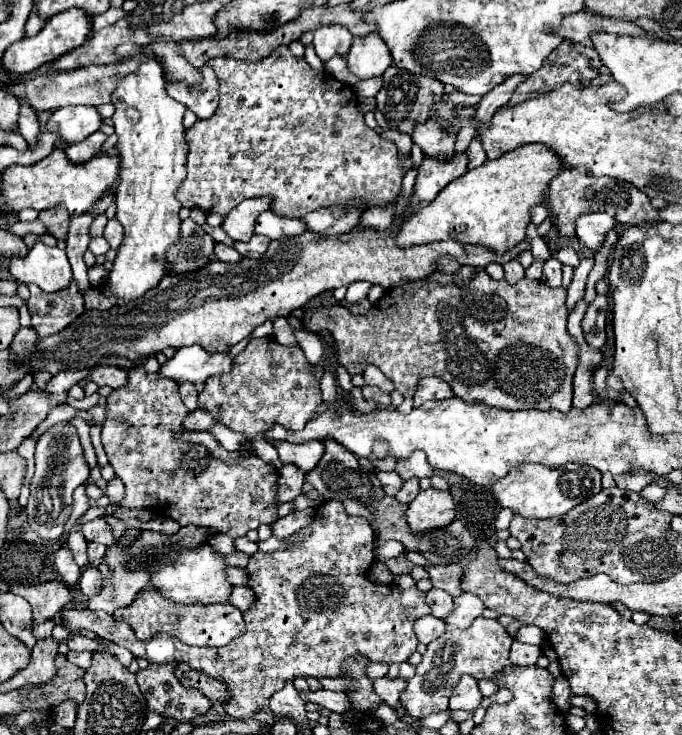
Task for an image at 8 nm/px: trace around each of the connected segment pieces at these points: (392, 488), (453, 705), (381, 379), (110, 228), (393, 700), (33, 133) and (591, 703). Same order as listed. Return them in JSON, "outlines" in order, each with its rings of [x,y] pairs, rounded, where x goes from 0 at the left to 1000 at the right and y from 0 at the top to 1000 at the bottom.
{"outlines":[[[[570,641],[570,644],[553,644],[556,654],[559,654],[559,663],[567,673],[582,673],[582,668],[591,663],[591,654],[588,649],[579,644],[579,641]]],[[[679,918],[670,935],[664,937],[658,965],[682,965],[682,967],[696,967],[705,959],[705,940],[699,932],[699,924]]],[[[538,497],[532,513],[535,513],[535,524],[550,524],[550,527],[556,527],[565,535],[573,535],[579,529],[573,516],[559,502],[553,502],[550,497]]],[[[160,298],[151,322],[160,325],[163,339],[174,339],[174,333],[177,333],[177,328],[180,328],[180,309],[177,309],[177,303],[174,303],[172,298]]],[[[559,921],[559,924],[550,924],[547,928],[550,943],[553,943],[565,956],[575,961],[575,963],[585,956],[585,946],[591,943],[591,935],[597,935],[597,927],[594,927],[594,924]]],[[[29,135],[28,141],[28,178],[40,195],[43,195],[43,199],[48,201],[53,197],[51,190],[54,190],[59,170],[51,152],[44,147],[41,140],[35,135]]],[[[837,946],[834,948],[834,956],[837,959],[843,959],[843,962],[855,962],[861,970],[872,970],[875,967],[875,956],[872,956],[872,951],[867,951],[867,948],[858,948],[858,946]]]]}

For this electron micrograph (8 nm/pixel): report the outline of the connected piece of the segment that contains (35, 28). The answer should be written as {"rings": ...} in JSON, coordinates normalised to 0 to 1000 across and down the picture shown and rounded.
{"rings":[[[48,10],[48,15],[43,18],[43,26],[40,26],[40,31],[37,31],[37,48],[40,50],[48,50],[48,48],[54,48],[60,39],[63,39],[63,34],[66,34],[69,29],[66,26],[60,26],[57,20],[54,20],[54,12]]]}

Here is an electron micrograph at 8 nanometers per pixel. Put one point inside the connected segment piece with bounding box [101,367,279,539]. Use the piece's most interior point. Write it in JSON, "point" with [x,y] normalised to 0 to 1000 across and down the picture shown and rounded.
{"point":[277,649]}

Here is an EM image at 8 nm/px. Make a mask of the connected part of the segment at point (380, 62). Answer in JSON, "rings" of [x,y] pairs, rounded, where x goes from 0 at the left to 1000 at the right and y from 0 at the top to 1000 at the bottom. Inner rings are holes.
{"rings":[[[553,45],[518,53],[518,61],[509,72],[512,97],[518,102],[523,102],[526,107],[562,102],[562,97],[573,86],[576,86],[576,80],[573,80],[570,64],[565,61],[565,56]]]}

